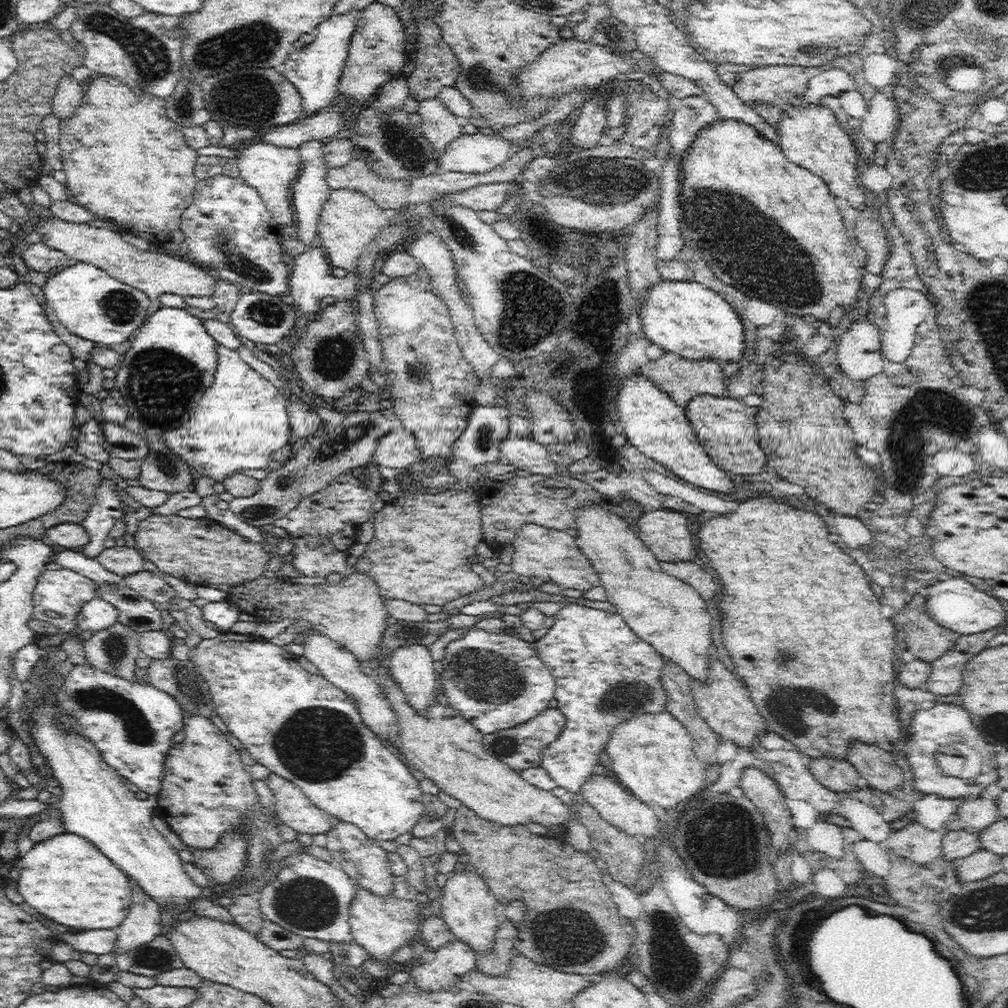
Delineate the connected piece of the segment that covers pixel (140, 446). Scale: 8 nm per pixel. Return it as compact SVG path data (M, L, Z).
M102 422L102 433L105 436L103 448L111 458L122 460L142 460L150 452L146 439L140 434L135 434L124 429L123 426Z

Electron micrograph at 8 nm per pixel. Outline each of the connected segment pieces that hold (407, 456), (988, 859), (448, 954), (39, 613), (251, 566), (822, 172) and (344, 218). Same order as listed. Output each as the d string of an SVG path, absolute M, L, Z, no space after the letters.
M391 406L386 408L391 420L391 430L380 438L372 462L391 469L406 470L421 461L415 437L406 431L401 421L393 414Z
M980 849L970 856L957 858L954 866L957 870L957 879L961 883L984 880L1003 870L1002 855Z
M455 939L438 948L429 962L419 962L410 969L410 976L419 992L450 990L464 974L475 970L477 954L468 945Z
M69 568L45 569L34 587L32 618L54 624L63 632L63 637L70 635L74 630L77 614L86 602L96 597L96 589L97 583L92 579Z
M152 513L139 523L138 530L129 538L156 568L194 585L228 584L233 587L267 575L276 567L276 560L260 544L220 526L207 516L192 519Z
M821 104L788 108L776 126L779 147L792 164L812 171L829 186L829 192L836 198L844 198L855 210L862 210L866 204L866 190L859 182L858 155L850 136L842 130L836 115Z
M350 189L331 190L318 218L318 232L330 267L344 268L348 272L356 270L358 257L389 223L388 217L389 213L360 192Z

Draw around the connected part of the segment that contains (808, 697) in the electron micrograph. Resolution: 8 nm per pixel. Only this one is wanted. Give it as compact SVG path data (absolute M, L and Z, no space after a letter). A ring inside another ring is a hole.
M769 496L760 498L748 498L746 502L741 502L735 512L728 513L728 516L719 515L702 525L699 532L701 539L699 552L704 552L710 560L712 568L716 569L720 578L723 596L719 604L722 611L721 634L723 644L735 664L736 675L742 679L745 687L750 693L751 699L758 707L760 714L766 719L767 732L774 731L784 740L790 741L797 746L797 750L807 754L811 758L829 756L830 758L845 758L846 752L852 742L863 742L864 744L878 744L878 742L888 742L896 744L901 741L905 734L902 732L902 723L898 716L898 706L894 694L894 654L898 654L894 646L894 636L896 636L896 624L891 619L886 619L880 614L882 600L874 596L870 589L870 580L865 572L860 570L859 564L845 552L838 548L837 543L828 540L828 530L824 520L820 515L804 510L794 510L786 504L778 504ZM822 678L828 678L832 684L808 684L808 682L824 682Z

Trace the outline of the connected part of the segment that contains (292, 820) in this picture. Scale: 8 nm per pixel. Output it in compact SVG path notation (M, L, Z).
M271 773L266 780L274 793L275 817L298 833L326 834L330 829L328 813L319 809L293 782Z

